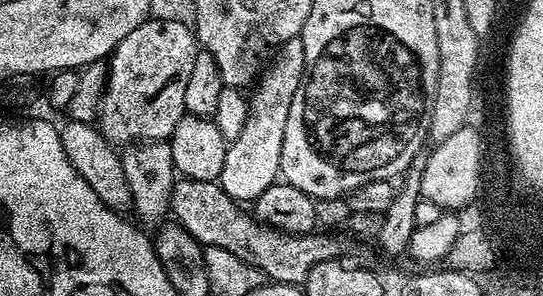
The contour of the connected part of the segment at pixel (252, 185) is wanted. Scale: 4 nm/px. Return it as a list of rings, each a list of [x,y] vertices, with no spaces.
[[[297,36],[278,47],[254,83],[248,97],[249,113],[245,118],[245,126],[241,128],[237,140],[228,145],[225,161],[217,179],[222,190],[235,201],[255,201],[261,192],[274,185],[278,179],[286,121],[289,118],[293,96],[300,87],[304,68],[304,40]]]

